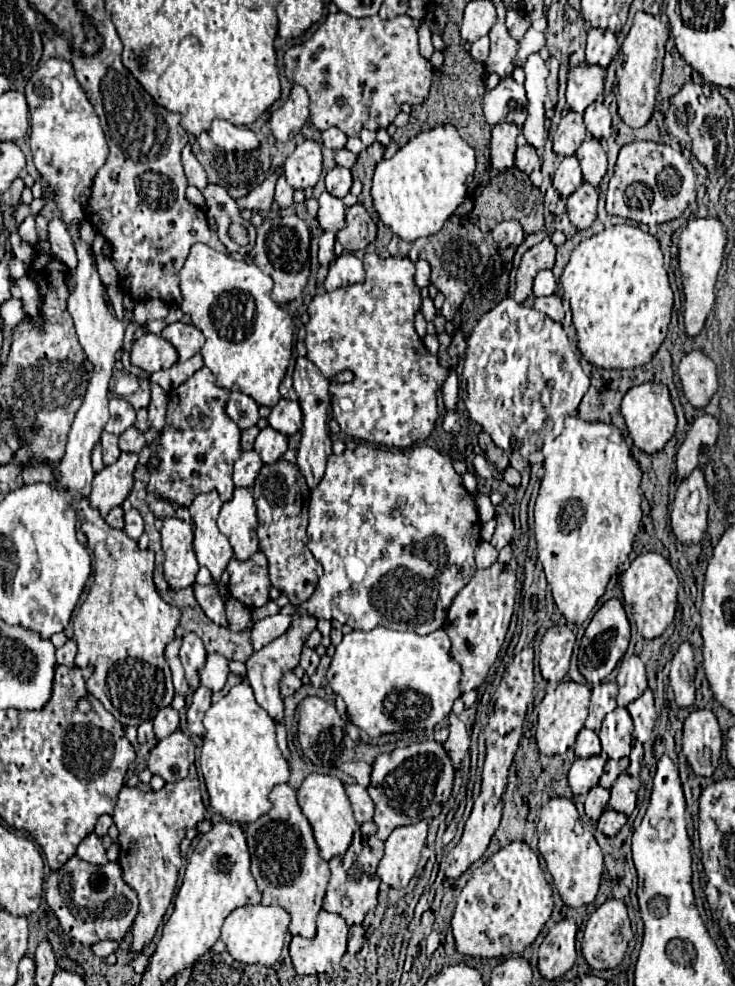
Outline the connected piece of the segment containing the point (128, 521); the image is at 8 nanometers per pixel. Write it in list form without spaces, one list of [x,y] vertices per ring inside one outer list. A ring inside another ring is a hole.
[[[129,509],[125,513],[125,531],[127,531],[127,535],[131,539],[139,541],[139,538],[144,533],[144,521],[139,511]],[[131,515],[135,515],[135,517],[131,517]]]

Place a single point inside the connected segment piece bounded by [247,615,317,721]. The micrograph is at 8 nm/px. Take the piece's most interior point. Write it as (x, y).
(264, 669)

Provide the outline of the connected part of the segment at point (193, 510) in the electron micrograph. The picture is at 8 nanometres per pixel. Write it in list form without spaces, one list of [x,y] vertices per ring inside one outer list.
[[[209,491],[193,499],[189,513],[195,527],[193,547],[195,547],[199,565],[205,565],[211,571],[213,581],[219,587],[219,595],[225,599],[227,589],[225,585],[221,585],[221,573],[225,571],[227,563],[233,559],[233,549],[229,545],[229,539],[217,529],[217,515],[221,505],[223,503],[217,491]]]

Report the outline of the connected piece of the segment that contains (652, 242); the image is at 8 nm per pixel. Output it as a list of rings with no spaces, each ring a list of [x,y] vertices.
[[[613,225],[579,243],[563,271],[563,291],[571,297],[573,325],[583,359],[603,369],[635,369],[653,359],[661,347],[673,311],[673,291],[663,267],[659,241],[633,225]]]

